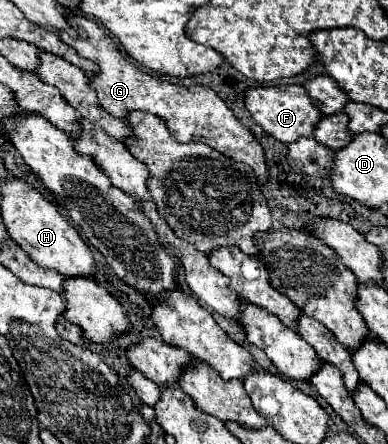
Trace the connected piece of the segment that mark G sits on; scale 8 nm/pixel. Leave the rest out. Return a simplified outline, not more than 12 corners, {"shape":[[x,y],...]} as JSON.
{"shape":[[95,21],[59,37],[101,73],[113,117],[161,117],[179,143],[203,141],[269,179],[263,147],[209,87],[159,81]]}

